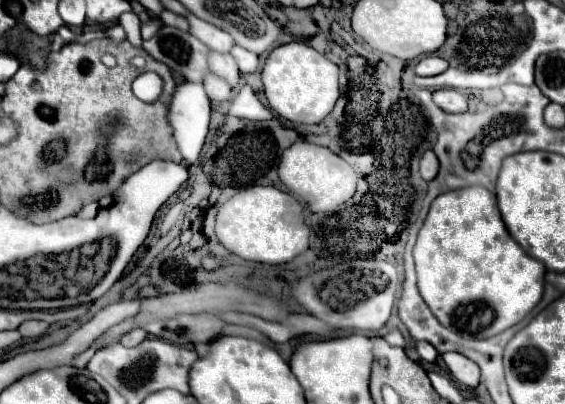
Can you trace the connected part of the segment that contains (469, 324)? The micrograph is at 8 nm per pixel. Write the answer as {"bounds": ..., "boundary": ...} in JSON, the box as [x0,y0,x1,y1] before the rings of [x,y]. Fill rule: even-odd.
{"bounds":[413,186,545,340],"boundary":[[[467,186],[445,192],[431,202],[431,210],[419,230],[417,244],[413,248],[417,284],[423,300],[431,308],[433,316],[449,330],[463,338],[485,340],[515,324],[519,324],[543,298],[545,290],[545,264],[531,258],[507,232],[497,198],[483,186]]]}

